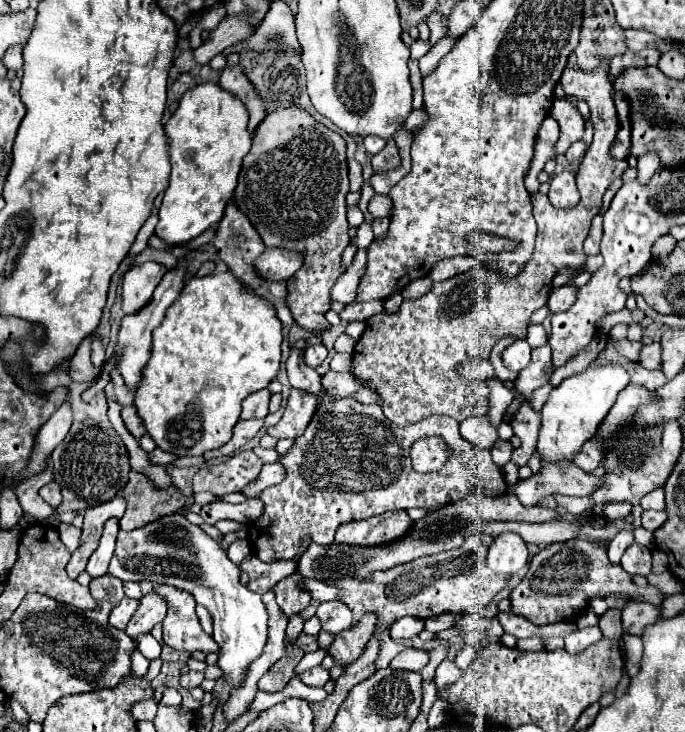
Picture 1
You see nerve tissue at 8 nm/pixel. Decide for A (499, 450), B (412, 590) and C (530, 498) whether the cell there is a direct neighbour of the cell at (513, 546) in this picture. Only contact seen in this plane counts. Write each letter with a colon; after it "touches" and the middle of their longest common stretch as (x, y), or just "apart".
A: apart
B: touches (497, 572)
C: apart

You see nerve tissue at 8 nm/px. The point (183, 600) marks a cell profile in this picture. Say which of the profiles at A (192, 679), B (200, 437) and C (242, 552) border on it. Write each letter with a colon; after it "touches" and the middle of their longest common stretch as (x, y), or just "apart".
A: apart
B: apart
C: apart

